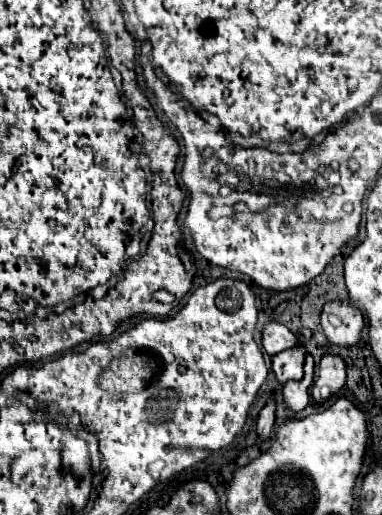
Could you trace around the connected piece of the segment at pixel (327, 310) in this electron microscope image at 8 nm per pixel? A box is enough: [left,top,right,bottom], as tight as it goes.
[322,301,364,345]

